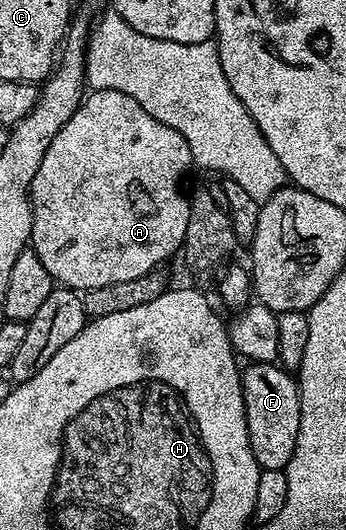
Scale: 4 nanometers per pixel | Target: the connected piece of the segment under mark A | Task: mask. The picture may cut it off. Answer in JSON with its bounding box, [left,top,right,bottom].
[30,89,193,293]

